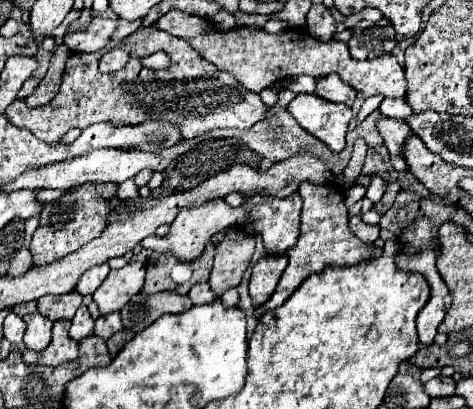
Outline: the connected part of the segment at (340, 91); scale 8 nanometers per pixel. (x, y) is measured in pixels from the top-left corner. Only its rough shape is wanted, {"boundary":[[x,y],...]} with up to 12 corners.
{"boundary":[[337,74],[317,80],[315,94],[353,106],[353,88]]}

